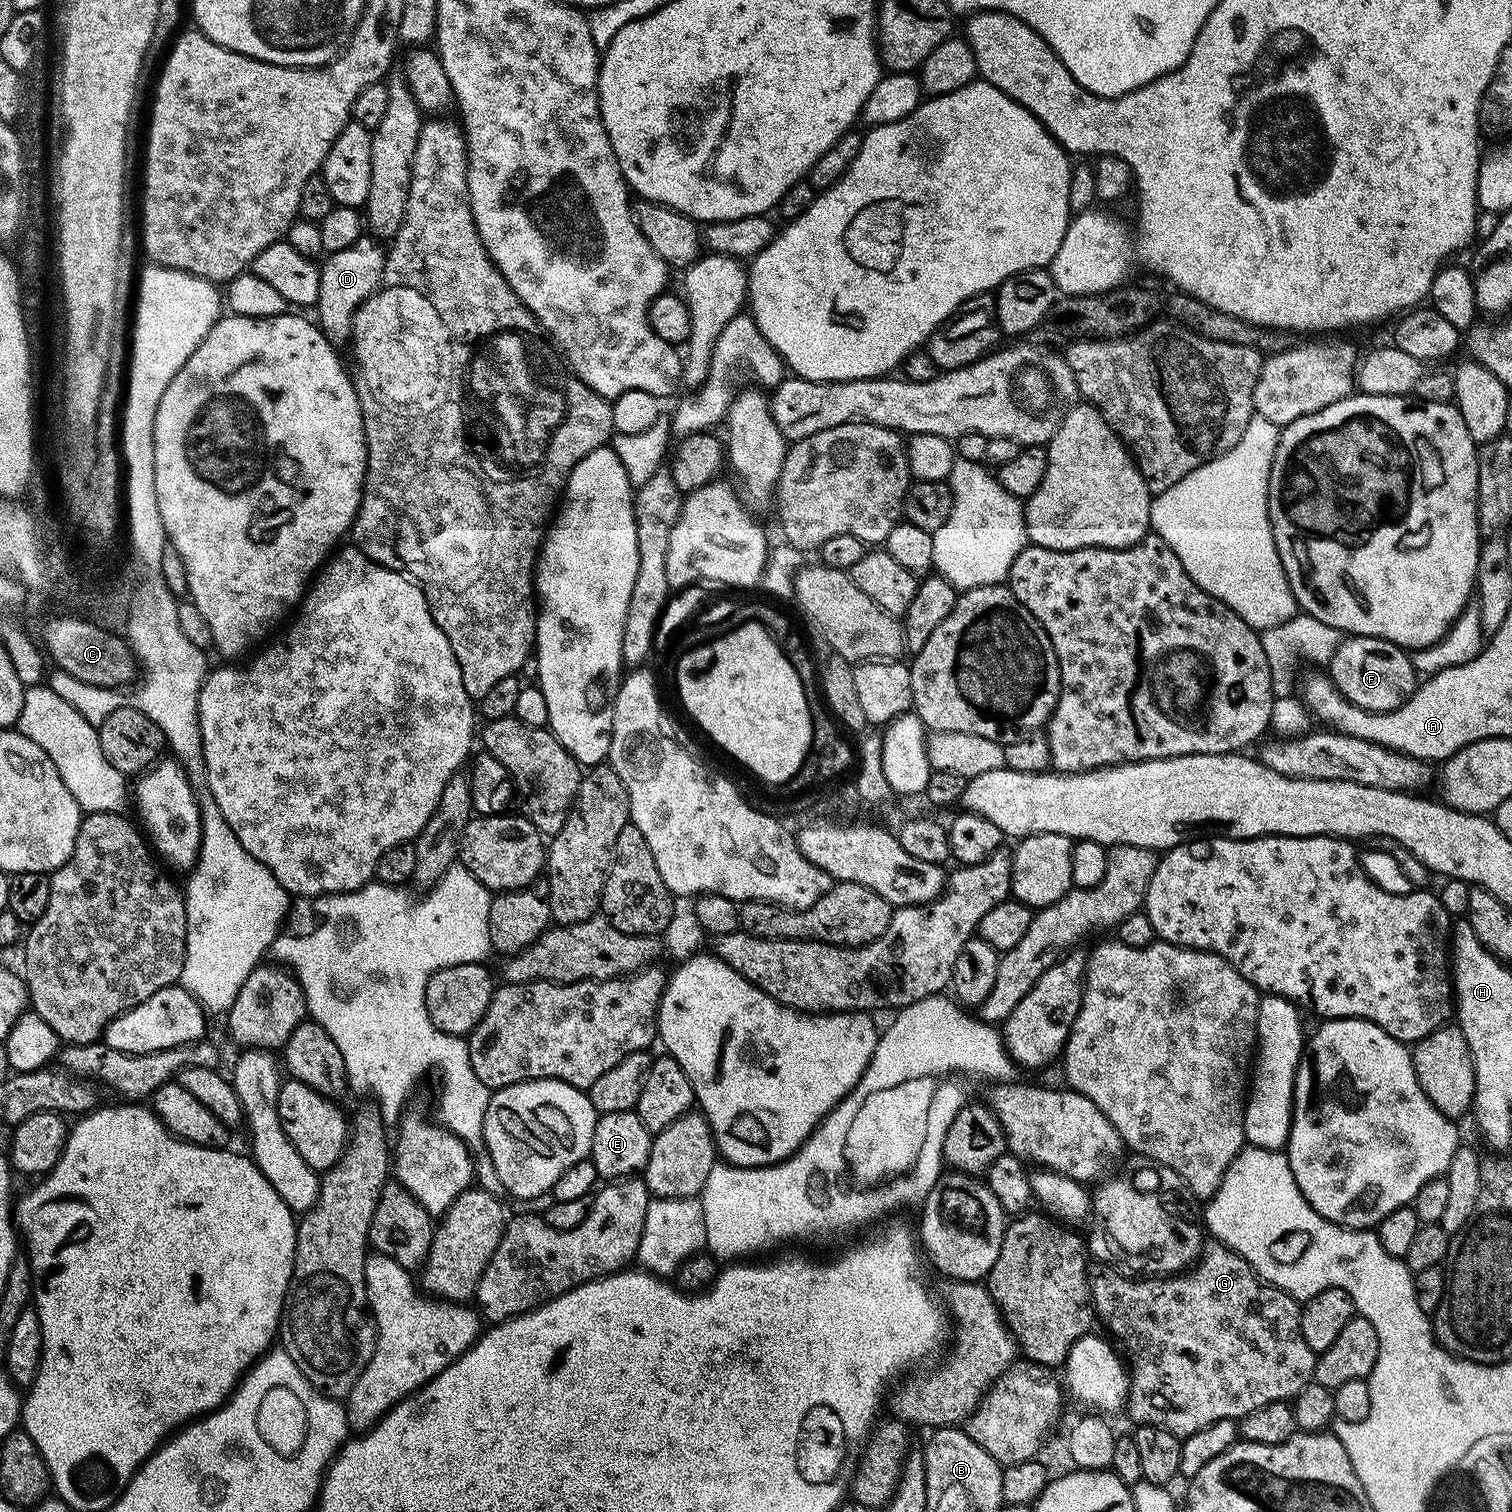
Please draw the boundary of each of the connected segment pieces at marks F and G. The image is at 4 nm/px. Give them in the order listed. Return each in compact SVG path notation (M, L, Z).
M1349 635L1341 639L1326 672L1351 704L1367 712L1392 712L1401 708L1418 687L1418 673L1412 666L1411 655L1400 645L1377 636Z
M1209 1239L1203 1245L1202 1259L1199 1263L1179 1274L1159 1278L1133 1278L1120 1270L1100 1271L1104 1272L1098 1273L1097 1276L1095 1273L1090 1280L1092 1306L1099 1323L1101 1320L1108 1327L1106 1329L1107 1335L1119 1345L1126 1357L1128 1370L1126 1416L1133 1420L1133 1425L1158 1426L1162 1430L1170 1430L1170 1434L1183 1438L1190 1434L1198 1434L1198 1430L1206 1430L1206 1426L1219 1420L1239 1421L1240 1417L1258 1410L1258 1406L1266 1406L1270 1402L1278 1402L1279 1400L1291 1402L1296 1399L1302 1386L1313 1383L1316 1375L1317 1353L1312 1352L1310 1346L1306 1346L1306 1338L1302 1338L1302 1330L1300 1329L1301 1305L1287 1292L1283 1292L1273 1284L1265 1284L1237 1252L1230 1250L1219 1240Z

